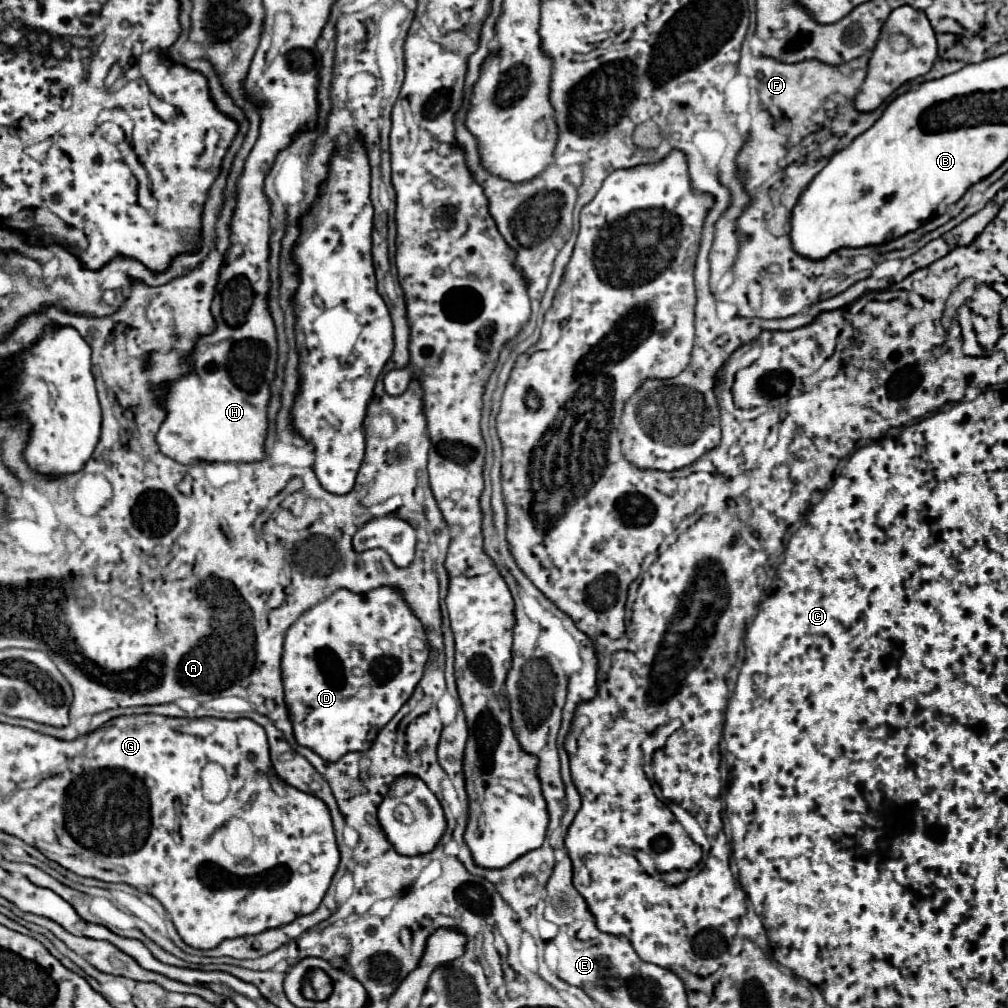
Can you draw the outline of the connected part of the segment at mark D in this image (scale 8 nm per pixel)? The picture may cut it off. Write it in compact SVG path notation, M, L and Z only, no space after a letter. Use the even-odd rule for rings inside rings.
M389 586L356 594L348 588L338 588L326 600L306 610L284 636L282 652L282 684L284 702L290 712L294 738L300 746L314 750L328 762L340 760L346 752L360 752L372 746L380 728L384 728L396 712L408 702L416 684L424 674L428 660L428 640L420 620L412 614L399 591ZM408 650L412 674L408 674ZM352 668L362 668L362 676L352 674ZM368 686L372 690L368 700L358 698L358 690ZM368 734L368 742L366 742Z

